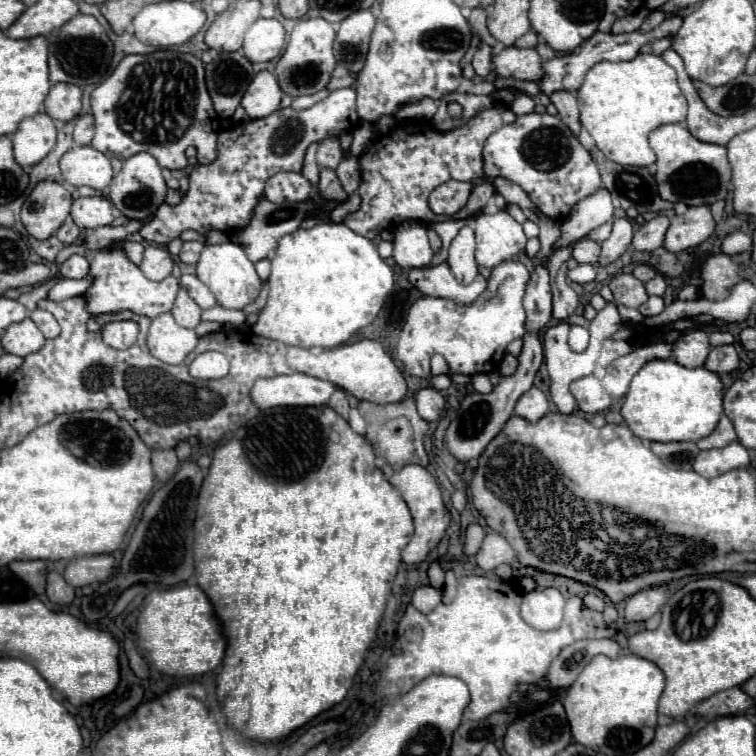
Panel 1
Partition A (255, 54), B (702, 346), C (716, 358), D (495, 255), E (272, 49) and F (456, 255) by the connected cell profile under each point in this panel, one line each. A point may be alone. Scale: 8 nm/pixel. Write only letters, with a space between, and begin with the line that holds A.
A E
B
C
D
F

